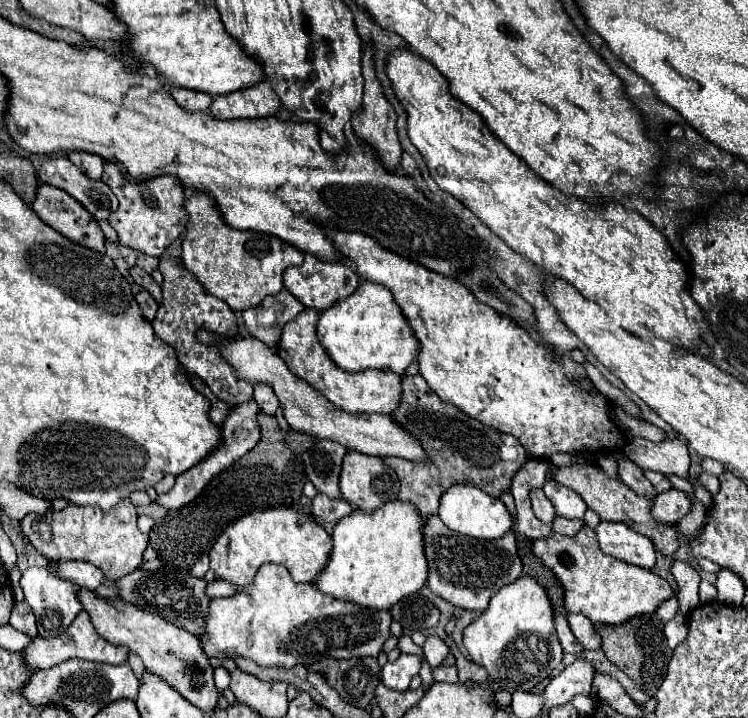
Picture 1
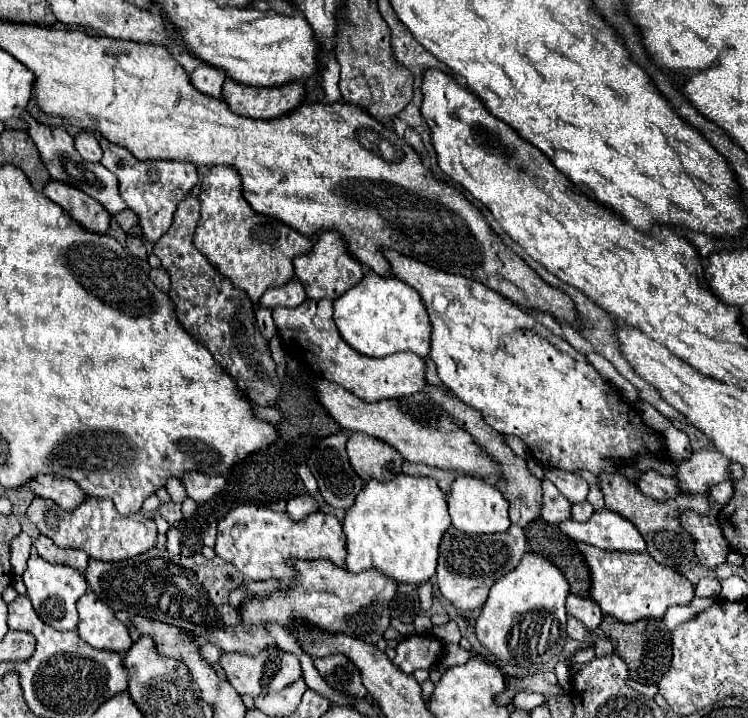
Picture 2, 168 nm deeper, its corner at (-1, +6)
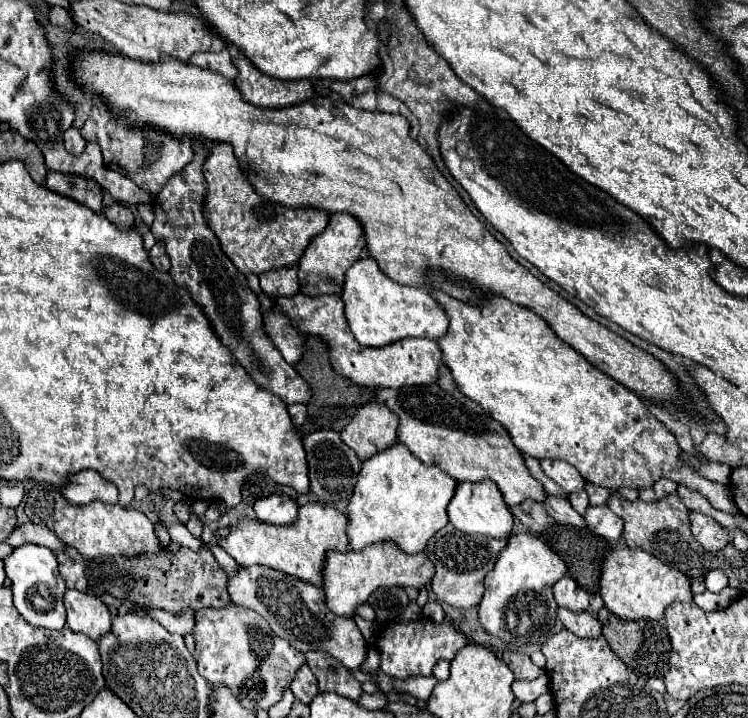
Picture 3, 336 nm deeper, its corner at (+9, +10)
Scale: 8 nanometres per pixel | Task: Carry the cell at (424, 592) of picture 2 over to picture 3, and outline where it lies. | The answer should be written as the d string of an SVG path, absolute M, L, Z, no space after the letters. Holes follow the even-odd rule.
M386 540L380 544L370 544L360 552L332 550L328 552L324 566L326 606L336 616L354 616L354 608L364 604L376 588L390 588L390 586L420 588L428 584L432 576L434 576L434 568L426 552L420 552L418 556L406 556L406 552L400 552L396 544Z

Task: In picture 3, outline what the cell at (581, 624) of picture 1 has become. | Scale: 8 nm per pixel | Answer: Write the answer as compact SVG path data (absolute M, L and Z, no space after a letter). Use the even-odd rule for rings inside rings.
M562 576L558 580L558 584L554 586L554 598L556 598L560 608L580 612L580 610L588 608L588 598L590 596L584 588L580 588L576 584L576 580L572 580L572 576Z

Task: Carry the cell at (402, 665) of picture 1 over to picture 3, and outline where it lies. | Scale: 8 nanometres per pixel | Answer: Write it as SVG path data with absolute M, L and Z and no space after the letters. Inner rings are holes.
M414 620L414 622L392 622L376 640L380 654L380 670L392 678L410 678L410 676L432 676L432 668L440 658L452 660L460 648L468 644L466 636L456 630L448 620L440 624L432 620Z

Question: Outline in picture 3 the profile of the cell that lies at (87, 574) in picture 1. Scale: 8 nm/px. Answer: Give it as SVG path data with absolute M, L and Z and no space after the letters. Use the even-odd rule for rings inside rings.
M26 522L26 524L14 528L12 534L4 542L14 546L14 548L22 546L22 544L40 544L40 546L46 546L50 550L64 548L64 544L56 538L56 534L52 530L48 530L46 526L32 524L32 522Z

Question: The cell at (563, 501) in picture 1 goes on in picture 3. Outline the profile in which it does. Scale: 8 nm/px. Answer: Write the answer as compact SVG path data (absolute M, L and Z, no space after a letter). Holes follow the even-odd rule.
M542 460L540 466L542 466L544 474L548 478L552 478L566 494L582 490L586 486L586 480L580 476L580 472L564 460Z

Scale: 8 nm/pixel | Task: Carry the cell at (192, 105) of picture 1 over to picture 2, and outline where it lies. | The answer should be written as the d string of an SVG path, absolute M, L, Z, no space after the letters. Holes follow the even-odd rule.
M200 64L192 74L190 74L190 84L194 88L210 98L220 98L222 96L222 82L226 80L224 72L218 68L210 68L206 64Z

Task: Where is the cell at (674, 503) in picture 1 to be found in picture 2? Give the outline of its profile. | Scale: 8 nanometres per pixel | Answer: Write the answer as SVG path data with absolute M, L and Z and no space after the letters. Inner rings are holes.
M698 450L676 468L678 492L688 496L702 496L712 486L728 480L730 460L718 450Z

